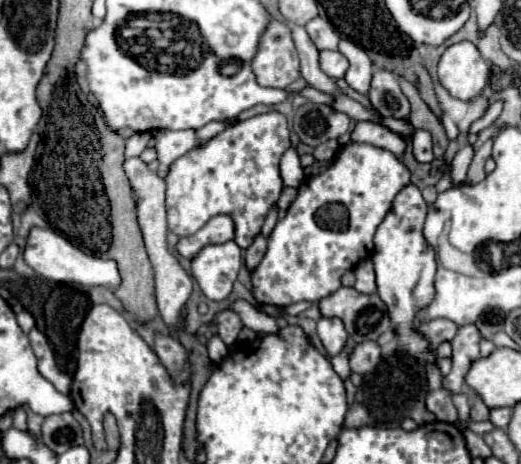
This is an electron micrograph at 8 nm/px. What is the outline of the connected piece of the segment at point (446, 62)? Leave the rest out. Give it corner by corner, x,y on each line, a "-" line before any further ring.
469,41
451,45
439,61
439,81
451,97
473,101
489,83
489,65

